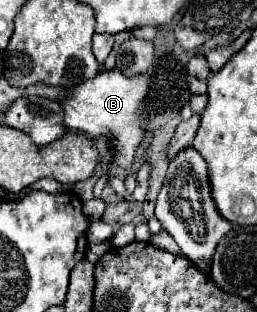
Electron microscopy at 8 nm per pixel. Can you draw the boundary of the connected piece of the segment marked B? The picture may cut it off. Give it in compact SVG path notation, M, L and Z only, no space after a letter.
M110 70L110 72L100 72L96 78L68 88L70 98L62 102L66 110L64 124L70 126L72 130L82 130L88 136L108 136L114 142L116 154L114 154L114 164L120 168L130 168L132 158L136 148L144 142L146 138L146 124L144 124L144 104L142 100L146 98L148 92L148 82L146 76L136 76L136 78L126 78L120 70Z

